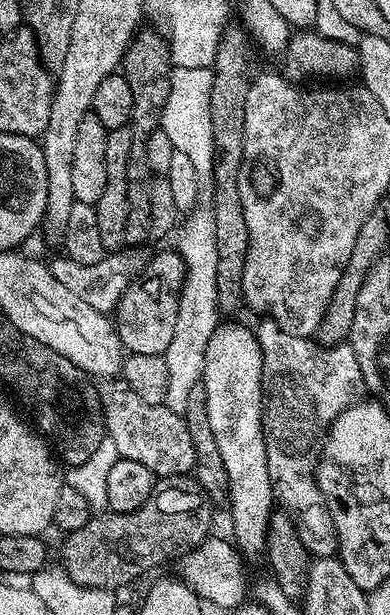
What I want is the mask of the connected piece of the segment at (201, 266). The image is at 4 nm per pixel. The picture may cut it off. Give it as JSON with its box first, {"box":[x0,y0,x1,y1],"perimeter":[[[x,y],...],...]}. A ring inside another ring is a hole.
{"box":[159,67,219,413],"perimeter":[[[173,67],[171,71],[171,89],[167,93],[167,105],[161,111],[159,130],[167,133],[173,150],[183,153],[187,161],[191,161],[195,169],[200,191],[197,204],[180,220],[176,228],[177,244],[175,250],[185,266],[185,276],[181,282],[181,290],[177,293],[179,301],[179,317],[175,317],[175,333],[171,336],[171,345],[165,350],[167,361],[167,397],[165,406],[178,413],[187,409],[187,397],[191,389],[201,383],[201,374],[207,353],[207,341],[211,341],[211,333],[215,333],[219,322],[217,309],[217,274],[219,273],[219,245],[215,245],[215,213],[213,212],[213,166],[217,160],[215,153],[215,133],[211,133],[211,85],[213,72],[210,68],[199,69]]]}

